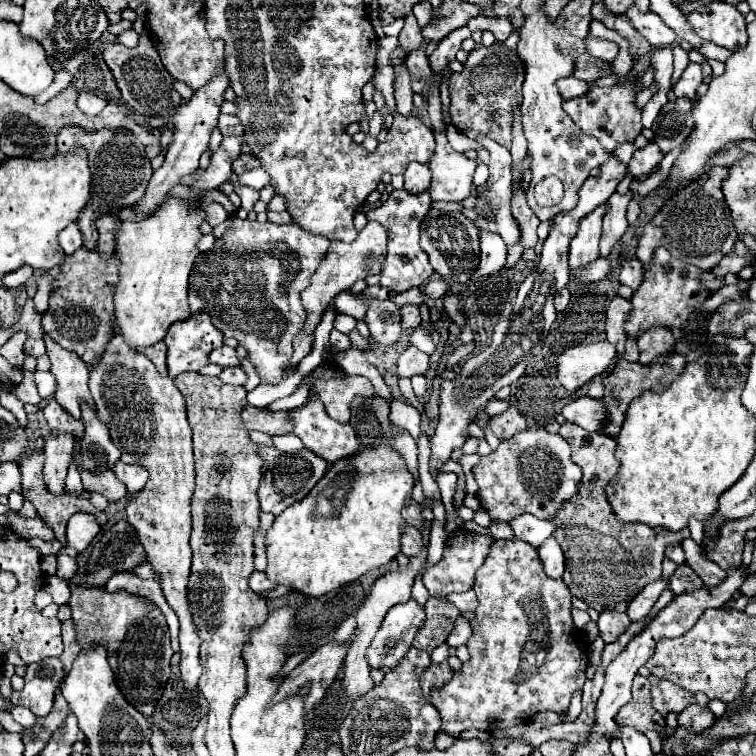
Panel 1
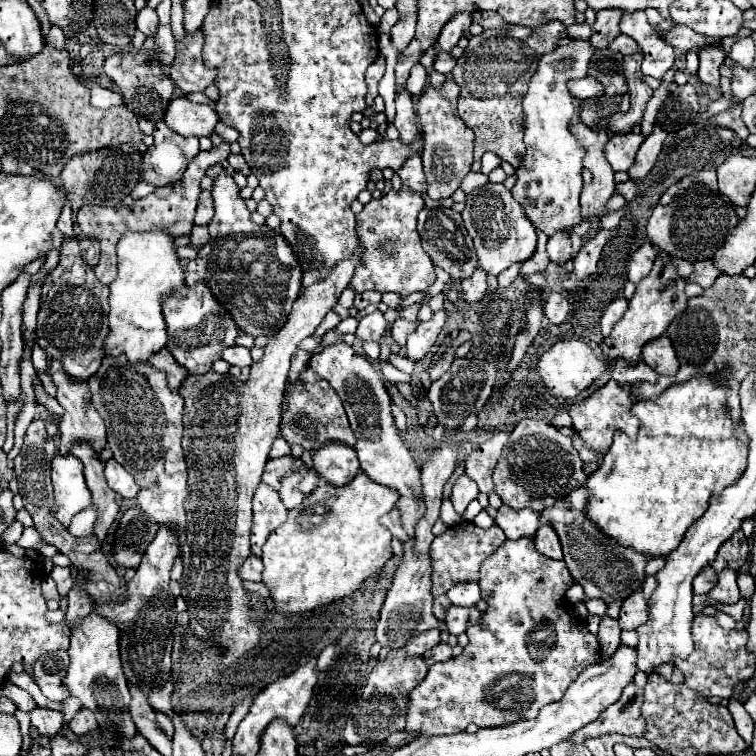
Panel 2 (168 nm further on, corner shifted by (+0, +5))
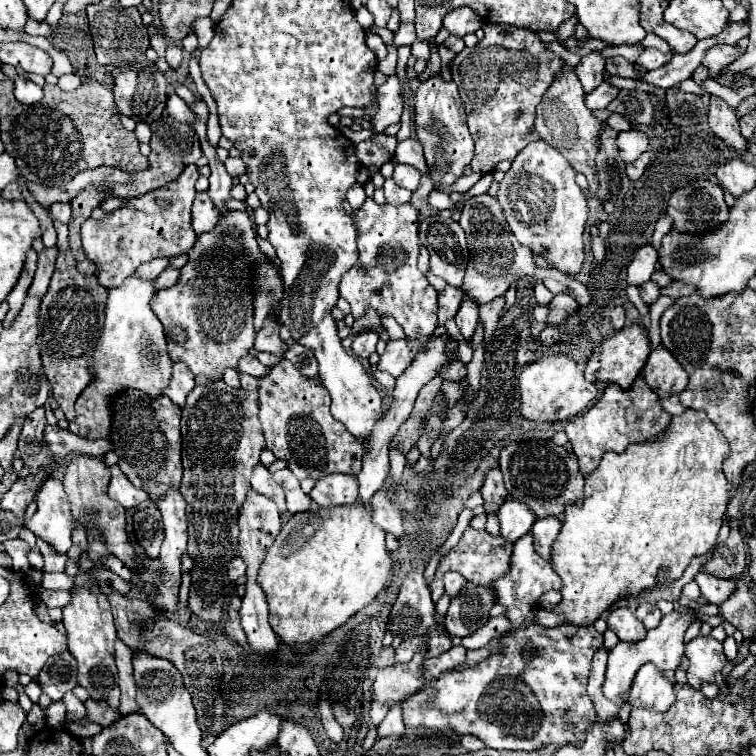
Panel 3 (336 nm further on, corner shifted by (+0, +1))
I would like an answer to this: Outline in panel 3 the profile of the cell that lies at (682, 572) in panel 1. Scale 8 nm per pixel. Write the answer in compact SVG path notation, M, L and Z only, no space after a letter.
M699 572L699 574L695 576L695 582L697 582L699 588L701 588L701 596L707 598L707 602L713 602L713 604L719 604L719 602L723 602L725 598L729 598L729 594L731 594L733 588L735 588L735 582L733 582L733 580L713 578L711 574L705 574L705 572Z

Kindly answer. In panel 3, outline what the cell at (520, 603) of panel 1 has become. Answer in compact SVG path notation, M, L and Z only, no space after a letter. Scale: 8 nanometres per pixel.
M527 534L525 538L519 538L515 544L513 544L513 554L511 554L511 564L509 564L509 572L505 572L503 576L495 578L491 582L491 588L495 592L495 602L497 604L503 604L505 606L505 618L511 622L511 628L507 632L503 632L499 636L499 652L491 654L489 658L485 658L483 662L479 664L473 664L473 666L467 666L467 668L461 668L461 666L455 666L455 668L449 668L445 672L441 672L437 678L433 678L429 682L429 686L421 692L415 692L411 698L405 700L403 704L403 722L407 728L429 728L429 730L451 730L455 732L457 736L465 736L465 734L473 734L477 738L481 738L485 742L487 748L495 748L495 750L535 750L535 748L541 748L545 744L557 744L557 746L563 746L563 744L581 744L585 740L585 730L597 720L597 714L593 710L593 702L589 698L589 694L585 694L585 686L587 686L587 676L589 676L589 668L591 668L591 660L593 660L593 654L595 650L603 644L603 634L599 634L593 626L573 626L573 624L559 624L559 626L553 626L553 628L545 628L541 624L535 622L535 614L539 610L539 598L541 594L553 590L553 588L561 588L561 578L559 574L553 570L551 562L543 560L535 548L533 548L533 536Z

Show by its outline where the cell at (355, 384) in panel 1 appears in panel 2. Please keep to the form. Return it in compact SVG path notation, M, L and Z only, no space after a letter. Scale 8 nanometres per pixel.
M301 370L297 380L287 380L287 394L289 404L281 414L281 436L287 440L289 446L301 446L307 452L315 452L327 442L341 442L345 446L355 446L353 430L349 426L349 420L345 418L345 410L341 406L341 400L337 400L337 394L329 390L329 382L317 380L315 372Z

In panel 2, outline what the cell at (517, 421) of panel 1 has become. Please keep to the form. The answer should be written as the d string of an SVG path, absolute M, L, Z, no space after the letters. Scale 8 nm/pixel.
M493 432L489 442L483 442L479 450L471 452L467 459L467 470L465 474L477 482L479 490L485 494L491 494L495 490L493 484L493 468L499 460L499 452L509 440L509 432Z

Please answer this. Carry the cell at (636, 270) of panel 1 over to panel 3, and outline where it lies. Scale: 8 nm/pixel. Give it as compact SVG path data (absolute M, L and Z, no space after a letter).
M651 244L641 246L635 252L633 262L629 264L627 284L631 284L631 286L643 286L651 278L651 274L655 272L655 262L657 262L657 250Z

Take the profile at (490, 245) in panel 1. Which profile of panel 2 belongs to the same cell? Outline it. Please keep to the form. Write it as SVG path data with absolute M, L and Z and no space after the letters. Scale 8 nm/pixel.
M475 270L469 280L461 280L459 290L461 290L461 298L469 306L477 304L485 296L485 290L487 290L487 274L485 274L485 270Z

